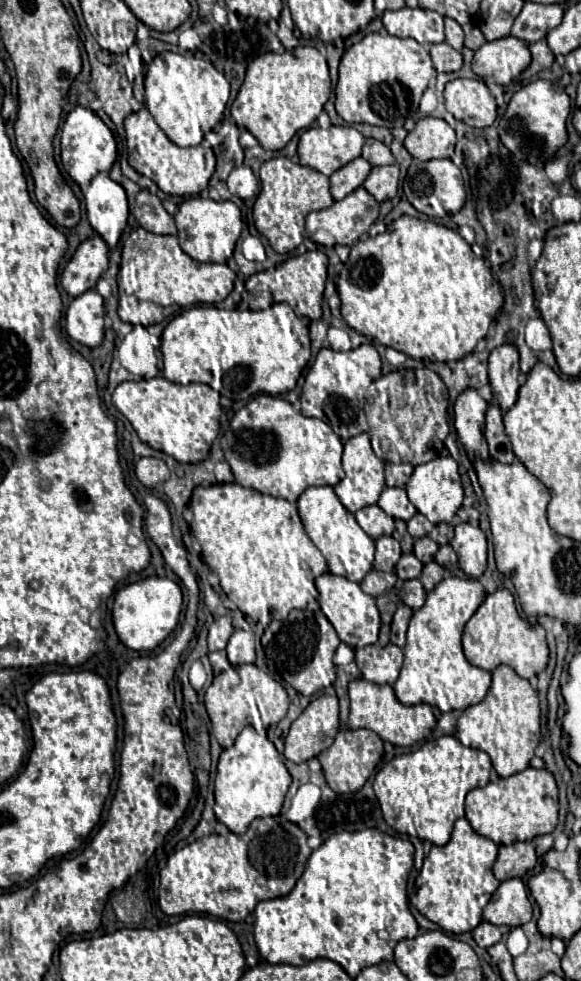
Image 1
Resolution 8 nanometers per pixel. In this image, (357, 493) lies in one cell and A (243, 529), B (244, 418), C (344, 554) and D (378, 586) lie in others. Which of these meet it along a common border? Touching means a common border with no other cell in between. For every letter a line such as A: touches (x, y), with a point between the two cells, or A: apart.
A: apart
B: touches (341, 465)
C: touches (341, 502)
D: apart

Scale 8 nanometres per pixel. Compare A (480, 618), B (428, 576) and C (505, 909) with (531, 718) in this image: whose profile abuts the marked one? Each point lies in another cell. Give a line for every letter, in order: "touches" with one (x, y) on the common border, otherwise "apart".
A: touches (513, 669)
B: apart
C: apart

